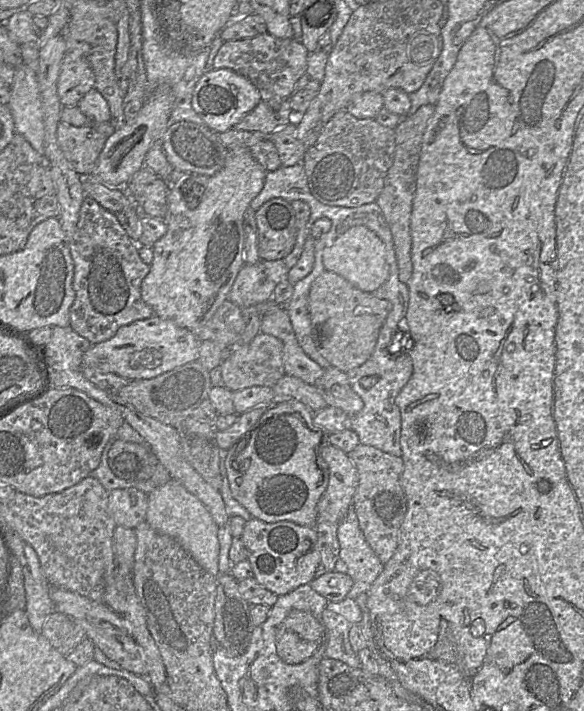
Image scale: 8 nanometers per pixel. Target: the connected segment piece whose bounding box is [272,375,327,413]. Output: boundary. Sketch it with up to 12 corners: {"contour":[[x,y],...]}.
{"contour":[[284,375],[273,404],[298,401],[313,413],[327,406],[315,385]]}

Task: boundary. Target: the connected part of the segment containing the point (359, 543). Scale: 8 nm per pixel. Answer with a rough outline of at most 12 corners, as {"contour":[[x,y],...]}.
{"contour":[[349,508],[339,522],[339,559],[353,581],[347,597],[367,593],[383,564]]}

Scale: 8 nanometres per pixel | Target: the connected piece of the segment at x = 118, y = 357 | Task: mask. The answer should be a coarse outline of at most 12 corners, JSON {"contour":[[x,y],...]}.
{"contour":[[153,315],[92,345],[82,368],[130,381],[197,361],[201,342]]}

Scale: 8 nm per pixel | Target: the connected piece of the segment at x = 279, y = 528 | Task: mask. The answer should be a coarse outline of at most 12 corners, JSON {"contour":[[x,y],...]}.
{"contour":[[246,521],[254,579],[281,596],[316,578],[314,527]]}

